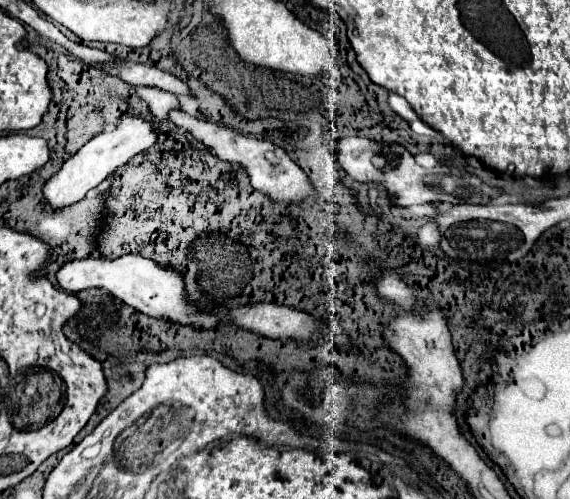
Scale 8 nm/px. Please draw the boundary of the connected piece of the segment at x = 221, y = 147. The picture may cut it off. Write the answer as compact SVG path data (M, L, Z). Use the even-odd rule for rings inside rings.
M177 108L177 110L171 110L169 112L169 120L179 126L179 128L185 128L187 132L193 134L193 138L197 142L201 142L211 156L231 164L231 166L237 166L237 168L243 168L249 178L251 178L251 186L263 194L267 194L269 198L273 200L309 200L309 198L315 198L315 190L313 186L309 184L309 178L307 174L287 156L287 152L267 140L257 140L257 138L247 138L239 132L235 132L233 128L229 126L223 126L223 124L217 124L217 122L211 122L211 120L205 120L205 118L199 118L199 116L193 116L193 114L187 114L185 110Z

